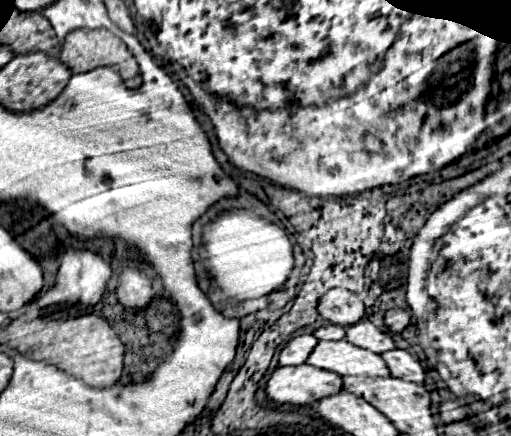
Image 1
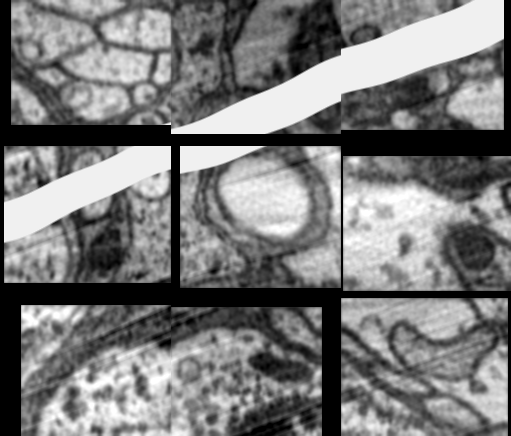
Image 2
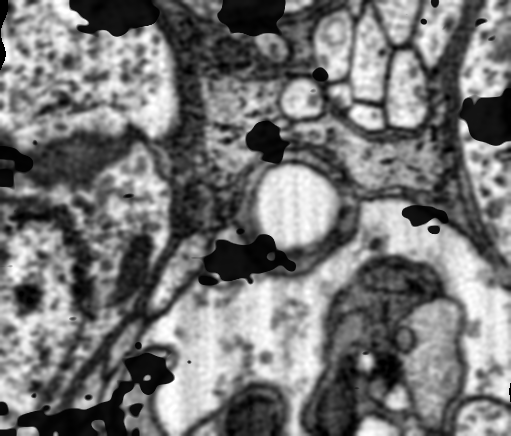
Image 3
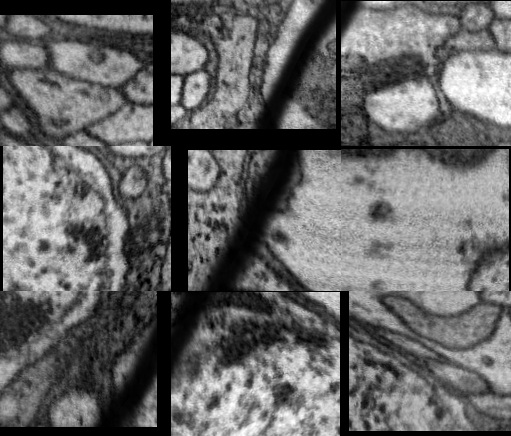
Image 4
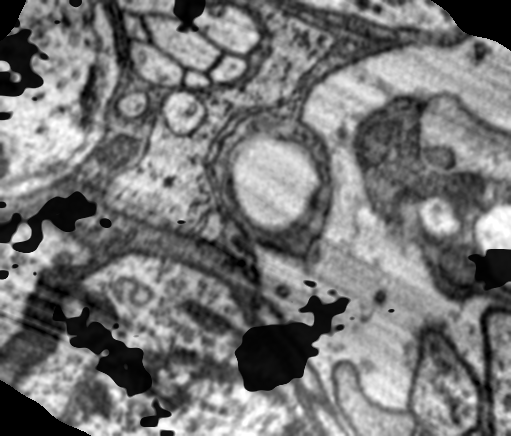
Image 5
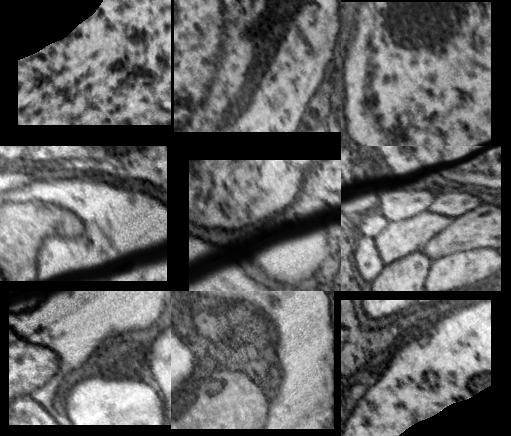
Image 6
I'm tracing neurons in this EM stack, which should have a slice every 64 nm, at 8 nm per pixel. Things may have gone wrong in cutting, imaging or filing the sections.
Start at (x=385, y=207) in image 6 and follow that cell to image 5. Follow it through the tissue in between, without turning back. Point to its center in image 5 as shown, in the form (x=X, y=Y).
(x=148, y=62)

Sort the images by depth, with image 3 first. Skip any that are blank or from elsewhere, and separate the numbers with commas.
3, 2, 5, 4, 6, 1

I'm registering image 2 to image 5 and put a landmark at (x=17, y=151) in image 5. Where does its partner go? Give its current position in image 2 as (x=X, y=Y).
(x=39, y=317)

